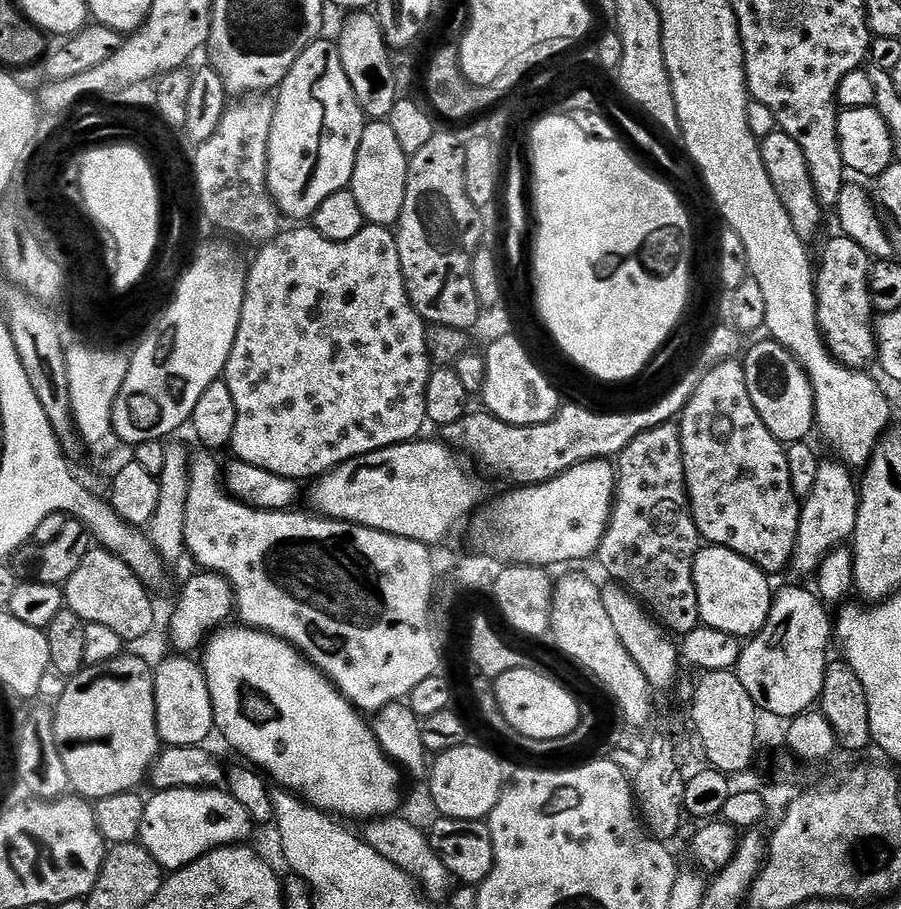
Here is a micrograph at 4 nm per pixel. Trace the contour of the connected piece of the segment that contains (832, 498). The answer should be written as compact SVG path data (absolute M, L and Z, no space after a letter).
M839 462L821 463L818 478L814 481L814 490L803 501L800 509L800 533L796 543L796 553L792 555L791 571L800 576L811 577L820 569L820 563L831 552L847 545L853 539L858 522L860 489L853 469Z

